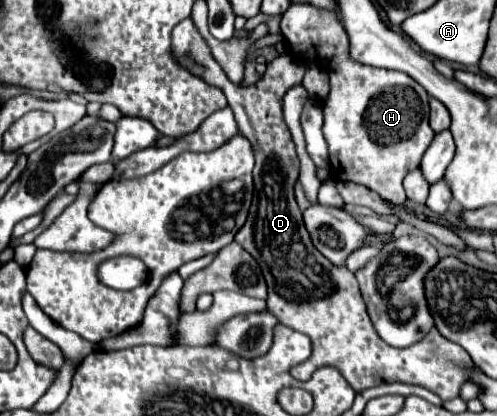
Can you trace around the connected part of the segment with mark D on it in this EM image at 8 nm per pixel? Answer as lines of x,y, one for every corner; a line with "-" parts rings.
192,18
182,20
172,32
172,56
190,74
218,86
228,98
228,106
234,110
240,132
252,142
256,156
254,166
254,200
250,214
242,230
236,234
236,242
248,250
262,268
264,280
268,284
268,310
278,316
278,320
312,338
312,356
294,366
290,372
296,380
308,380
312,372
320,366
336,366
342,376
350,382
356,392
378,386
382,382
404,382
418,384
436,392
442,400
452,400
460,396
460,388
470,380
474,362
458,344
442,338
438,330
416,342
410,348
394,348
382,338
378,338
368,314
362,294
358,290
356,276
344,266
338,270
334,264
326,262
322,254
310,242
308,230
304,228
302,212
296,204
294,184
300,174
300,160
296,146
292,142
290,130
282,118
282,96
286,90
302,82
304,62
292,54
282,54
272,60
264,76
244,88
232,84
218,62
212,58
208,44
198,34

